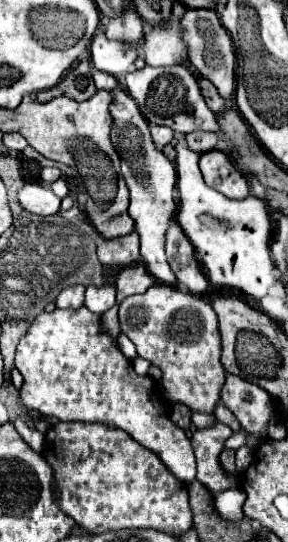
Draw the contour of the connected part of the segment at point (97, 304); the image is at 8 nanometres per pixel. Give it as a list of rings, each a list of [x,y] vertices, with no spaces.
[[[102,285],[102,287],[86,287],[84,305],[92,311],[92,313],[106,313],[112,305],[114,305],[114,287],[112,285]]]

